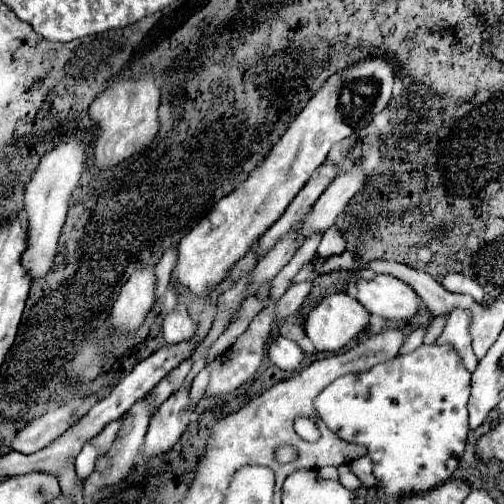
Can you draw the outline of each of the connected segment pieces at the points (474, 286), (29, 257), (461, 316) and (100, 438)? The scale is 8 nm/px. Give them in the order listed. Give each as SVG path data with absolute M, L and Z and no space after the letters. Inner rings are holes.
M447 274L443 278L443 286L449 290L449 292L459 292L459 294L469 294L473 296L477 302L483 302L483 290L481 286L467 278L467 276L461 276L461 274Z
M69 138L67 142L57 144L53 150L49 150L41 158L31 182L27 184L25 212L29 216L29 228L27 228L27 248L21 256L21 264L33 282L43 278L55 262L57 238L59 238L61 226L63 226L65 216L67 216L67 204L71 198L71 192L79 184L79 176L83 172L83 166L85 166L85 148L79 140ZM67 178L77 178L77 180L67 180Z
M453 310L447 318L443 334L437 338L435 344L451 344L459 356L463 358L463 364L469 372L475 370L477 358L471 350L471 336L469 336L469 314L465 310Z
M123 418L115 420L115 422L109 422L109 424L91 440L91 444L99 450L99 458L101 458L101 456L107 456L107 452L109 452L109 448L113 446L113 442L115 442L117 432L121 430L121 426L123 426Z

